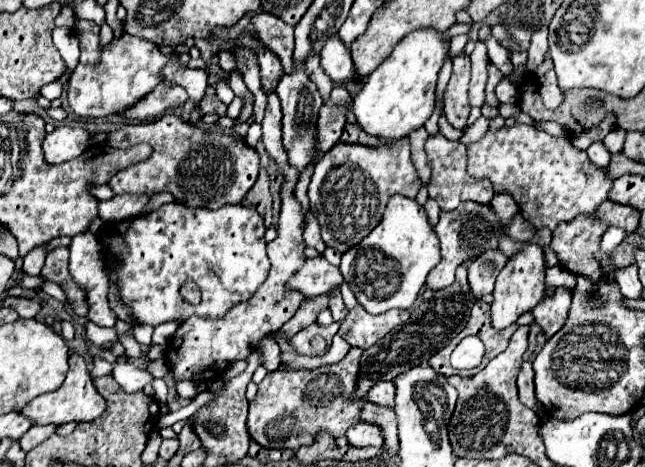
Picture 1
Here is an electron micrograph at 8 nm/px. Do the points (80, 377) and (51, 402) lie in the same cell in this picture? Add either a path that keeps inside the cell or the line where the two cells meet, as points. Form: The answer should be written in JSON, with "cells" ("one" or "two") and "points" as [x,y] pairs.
{"cells":"one","points":[[69,393]]}

